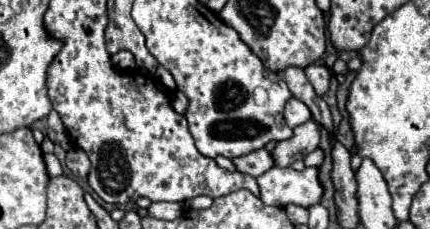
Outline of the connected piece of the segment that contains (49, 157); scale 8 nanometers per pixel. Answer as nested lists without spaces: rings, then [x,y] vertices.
[[[45,153],[43,157],[45,157],[47,173],[49,173],[51,177],[57,177],[57,175],[61,175],[61,173],[63,173],[63,171],[61,171],[61,163],[59,163],[59,159],[57,159],[53,153]]]

